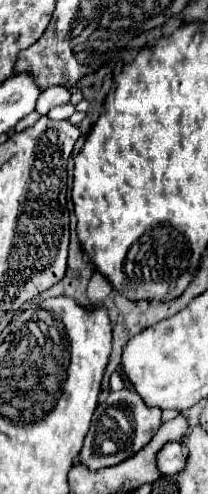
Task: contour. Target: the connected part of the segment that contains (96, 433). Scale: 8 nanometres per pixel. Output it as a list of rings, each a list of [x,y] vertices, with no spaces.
[[[124,388],[120,392],[110,392],[108,398],[102,404],[98,404],[98,408],[94,412],[90,432],[88,432],[88,436],[84,440],[84,448],[80,452],[80,462],[86,464],[90,470],[120,464],[120,462],[128,460],[130,456],[134,456],[136,452],[140,452],[148,444],[154,430],[160,428],[160,424],[162,424],[162,410],[142,404],[142,398],[132,388]]]

